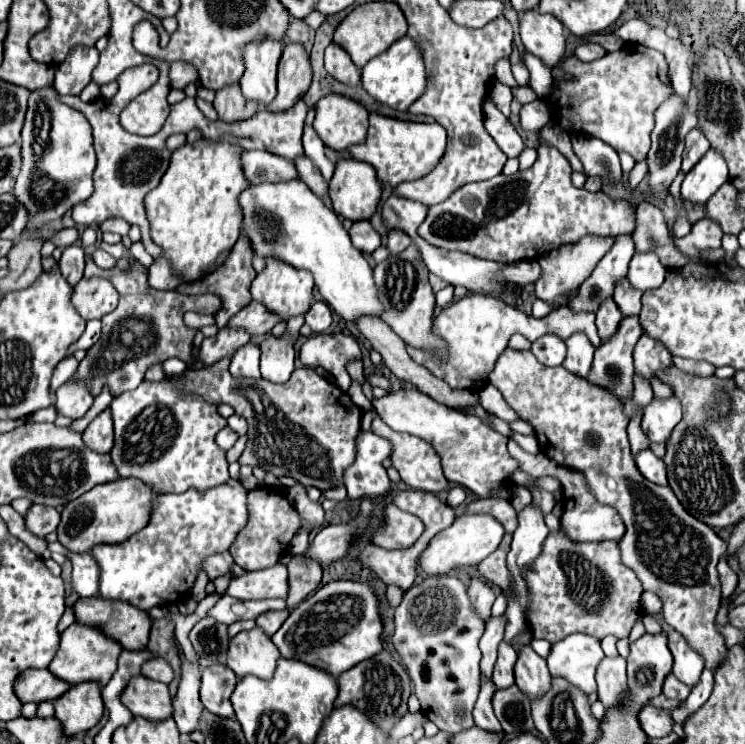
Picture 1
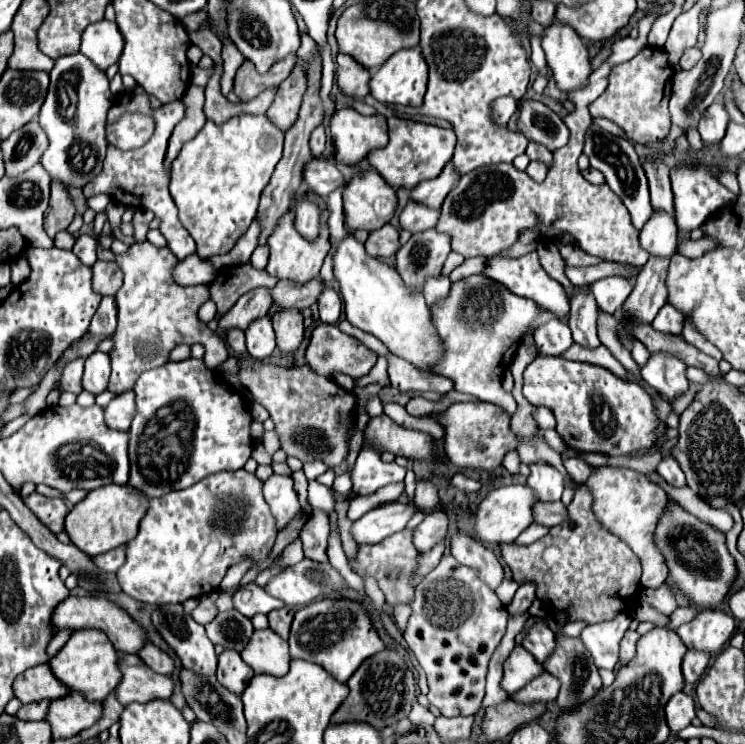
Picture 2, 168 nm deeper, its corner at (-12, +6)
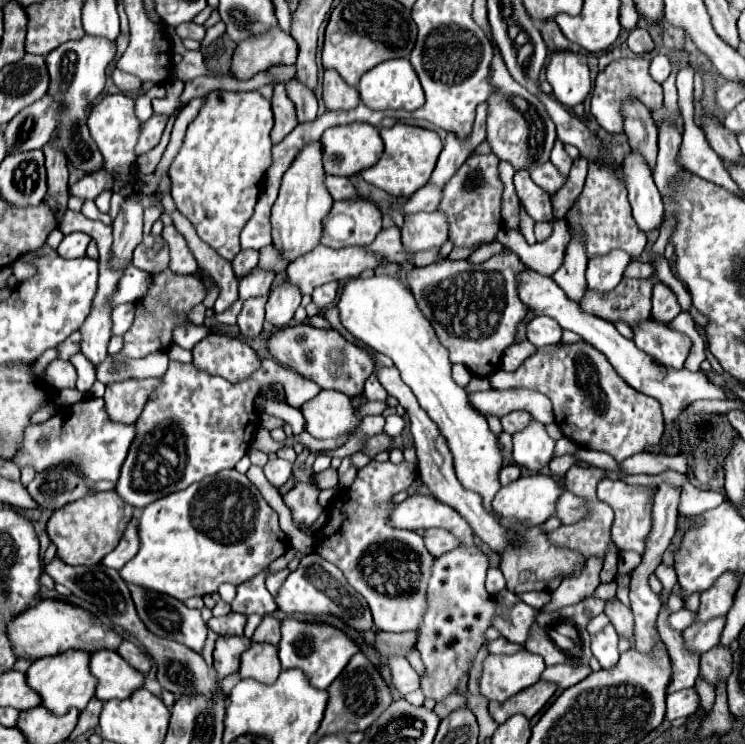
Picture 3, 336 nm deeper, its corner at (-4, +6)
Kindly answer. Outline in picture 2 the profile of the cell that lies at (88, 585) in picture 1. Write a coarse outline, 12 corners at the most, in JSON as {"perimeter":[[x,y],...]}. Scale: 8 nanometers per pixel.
{"perimeter":[[126,546],[96,556],[104,572],[116,572],[124,564]]}

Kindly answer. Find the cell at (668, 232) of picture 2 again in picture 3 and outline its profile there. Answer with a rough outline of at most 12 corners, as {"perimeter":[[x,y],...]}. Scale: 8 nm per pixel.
{"perimeter":[[626,154],[628,200],[644,234],[664,220],[664,202],[640,154]]}

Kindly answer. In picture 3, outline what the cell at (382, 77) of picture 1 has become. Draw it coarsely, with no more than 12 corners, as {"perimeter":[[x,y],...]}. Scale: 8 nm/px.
{"perimeter":[[408,58],[386,60],[358,84],[372,110],[424,104]]}

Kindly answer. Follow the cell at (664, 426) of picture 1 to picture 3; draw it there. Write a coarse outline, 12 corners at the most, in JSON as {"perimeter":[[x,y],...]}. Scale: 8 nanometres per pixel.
{"perimeter":[[654,320],[636,326],[634,344],[658,366],[680,370],[688,336]]}

